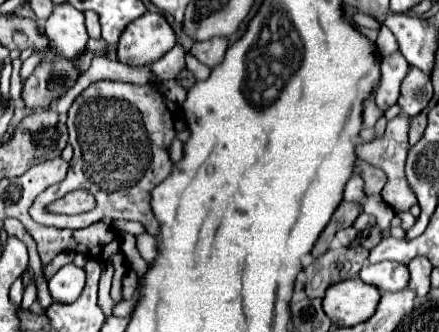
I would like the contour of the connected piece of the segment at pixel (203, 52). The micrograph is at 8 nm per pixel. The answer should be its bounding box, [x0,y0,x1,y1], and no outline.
[191,38,227,68]

